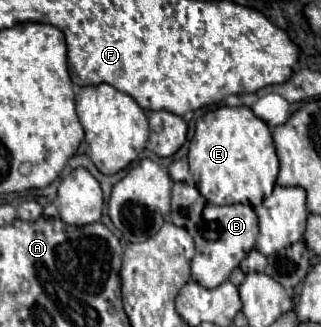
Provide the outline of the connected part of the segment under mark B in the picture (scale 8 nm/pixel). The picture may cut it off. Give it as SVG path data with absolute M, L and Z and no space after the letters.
M207 204L203 210L203 220L199 226L199 238L195 238L197 254L191 260L191 276L203 288L215 288L229 280L231 272L241 264L241 260L249 254L255 246L259 228L257 228L257 214L251 206L245 204L231 204L231 206L213 206Z

